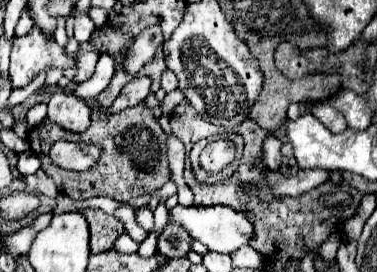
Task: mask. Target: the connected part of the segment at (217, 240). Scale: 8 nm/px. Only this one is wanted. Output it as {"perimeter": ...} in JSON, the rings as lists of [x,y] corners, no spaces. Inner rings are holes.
{"perimeter":[[[177,204],[175,208],[169,210],[169,224],[181,226],[193,240],[199,240],[211,252],[219,252],[219,254],[231,254],[239,246],[249,244],[249,240],[253,238],[253,224],[245,218],[245,214],[235,212],[229,206],[211,206],[211,208],[191,206],[187,208],[187,206]]]}

